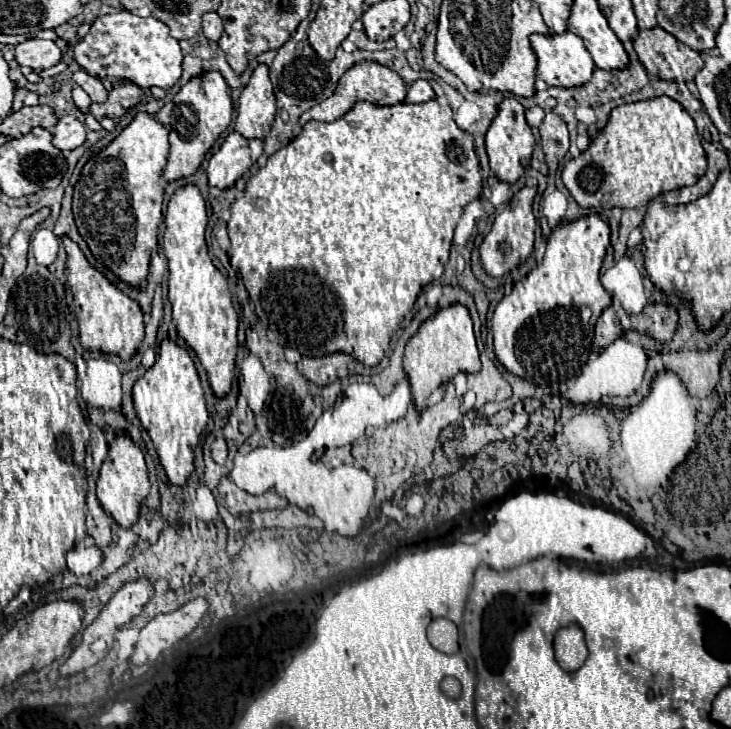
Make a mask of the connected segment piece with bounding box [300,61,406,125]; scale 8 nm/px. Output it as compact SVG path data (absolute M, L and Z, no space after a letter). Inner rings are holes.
M362 61L358 65L354 65L352 69L348 69L340 81L338 81L338 87L334 91L332 97L328 97L326 101L314 105L312 109L308 109L302 117L300 117L300 125L308 123L308 121L336 121L340 119L344 113L348 113L358 101L370 101L374 105L396 105L396 103L402 103L406 97L406 85L404 81L400 79L400 75L384 65L378 65L378 63L370 63L370 61Z

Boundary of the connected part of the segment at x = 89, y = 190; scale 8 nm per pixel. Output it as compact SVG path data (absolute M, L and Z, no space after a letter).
M138 113L106 149L88 161L74 187L74 221L94 259L104 263L122 283L140 291L146 289L150 253L158 245L158 227L162 223L160 179L166 157L168 129L152 115Z

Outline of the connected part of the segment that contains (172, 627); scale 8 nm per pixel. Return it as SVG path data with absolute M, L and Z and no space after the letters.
M198 597L172 613L156 615L146 627L140 629L130 663L144 665L146 661L154 661L162 651L170 649L176 641L184 639L190 631L194 631L196 625L202 621L206 609L206 599Z

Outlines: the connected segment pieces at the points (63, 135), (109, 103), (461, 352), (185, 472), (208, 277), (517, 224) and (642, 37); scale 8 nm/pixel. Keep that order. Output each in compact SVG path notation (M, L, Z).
M66 115L52 129L52 135L54 135L54 145L58 149L70 151L86 141L86 125L78 121L74 115Z
M118 81L108 91L108 99L104 103L92 103L88 113L92 113L98 121L104 117L122 117L130 107L136 107L144 99L144 89L130 83L130 81Z
M450 305L440 309L434 317L422 323L418 333L406 343L404 351L404 373L410 381L412 403L416 409L422 409L424 401L432 391L446 385L456 373L478 373L480 355L476 347L476 337L472 331L472 319L466 307Z
M166 339L160 345L154 367L136 381L132 397L136 415L150 435L158 451L160 465L164 467L170 483L184 487L194 471L194 449L200 441L200 433L208 423L204 391L200 387L200 379L188 351Z
M186 185L172 195L164 223L166 231L162 239L162 251L168 257L170 271L168 299L172 303L172 323L178 335L190 345L190 349L196 353L202 367L206 369L212 393L216 397L224 397L232 385L238 353L238 315L232 307L228 283L208 255L208 247L204 241L208 215L198 187Z
M524 187L520 189L508 207L496 215L494 225L490 233L484 237L480 245L480 261L484 271L490 277L502 277L504 273L510 273L516 269L520 263L524 263L532 255L532 245L534 245L534 229L536 229L536 217L532 213L532 201L536 195L536 187Z
M660 27L640 29L634 49L650 77L688 83L704 67L700 53L686 47Z

